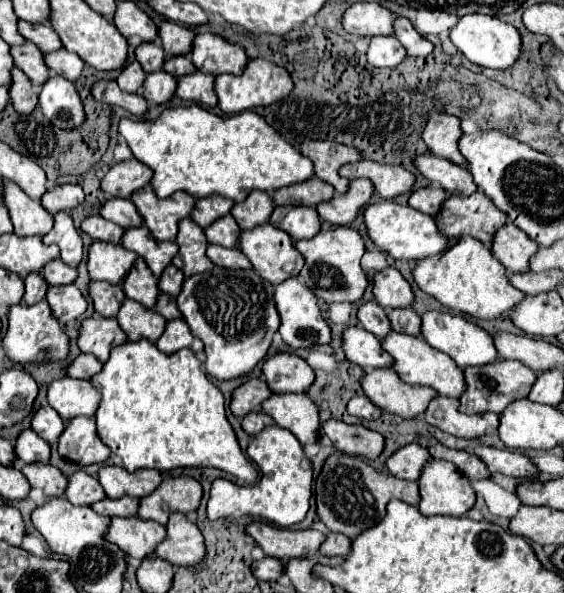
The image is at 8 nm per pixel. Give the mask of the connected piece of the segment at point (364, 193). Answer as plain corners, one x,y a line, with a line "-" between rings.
354,179
350,181
350,187
342,195
334,195
330,201
322,201
322,205
316,207
322,221
328,221
332,225
348,225
356,219
360,207
366,205
374,191
374,185
370,179

